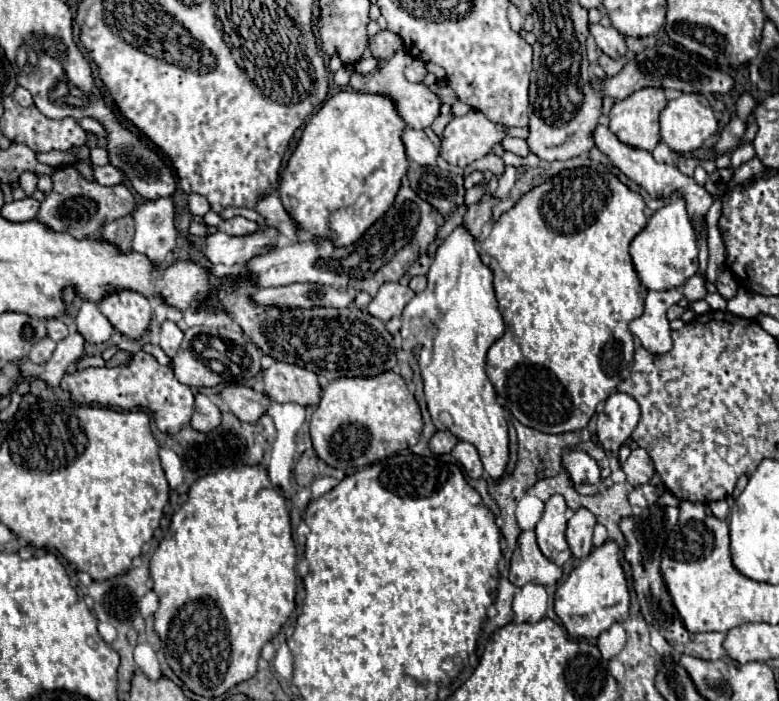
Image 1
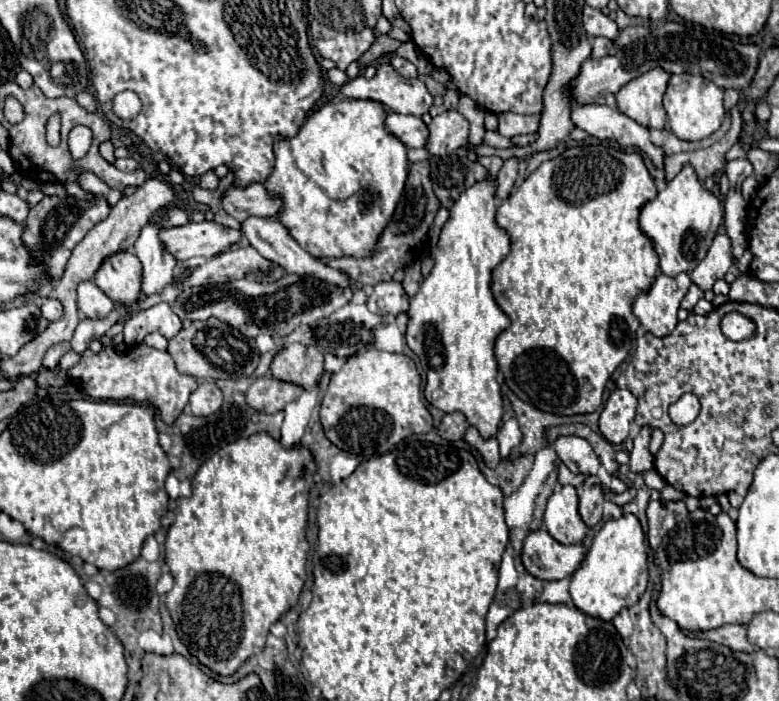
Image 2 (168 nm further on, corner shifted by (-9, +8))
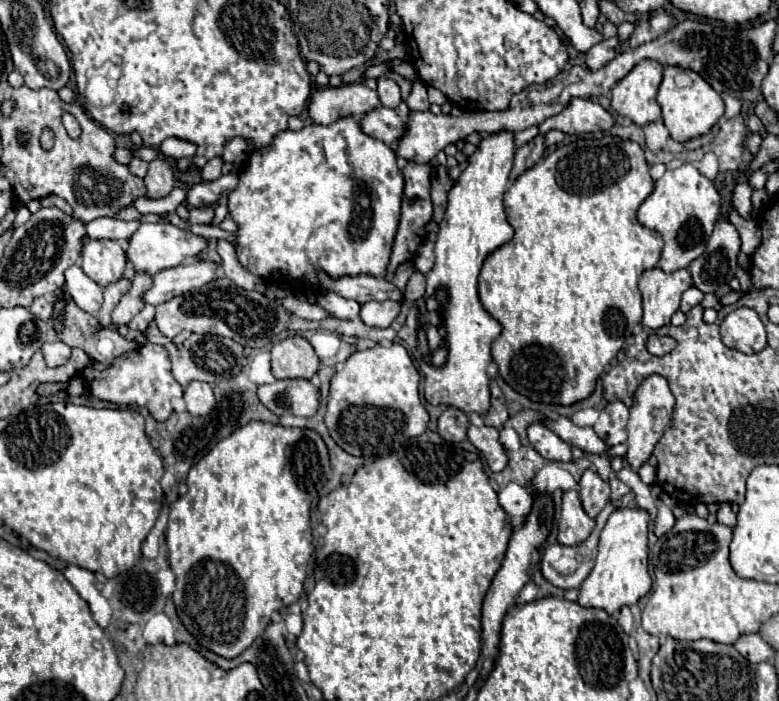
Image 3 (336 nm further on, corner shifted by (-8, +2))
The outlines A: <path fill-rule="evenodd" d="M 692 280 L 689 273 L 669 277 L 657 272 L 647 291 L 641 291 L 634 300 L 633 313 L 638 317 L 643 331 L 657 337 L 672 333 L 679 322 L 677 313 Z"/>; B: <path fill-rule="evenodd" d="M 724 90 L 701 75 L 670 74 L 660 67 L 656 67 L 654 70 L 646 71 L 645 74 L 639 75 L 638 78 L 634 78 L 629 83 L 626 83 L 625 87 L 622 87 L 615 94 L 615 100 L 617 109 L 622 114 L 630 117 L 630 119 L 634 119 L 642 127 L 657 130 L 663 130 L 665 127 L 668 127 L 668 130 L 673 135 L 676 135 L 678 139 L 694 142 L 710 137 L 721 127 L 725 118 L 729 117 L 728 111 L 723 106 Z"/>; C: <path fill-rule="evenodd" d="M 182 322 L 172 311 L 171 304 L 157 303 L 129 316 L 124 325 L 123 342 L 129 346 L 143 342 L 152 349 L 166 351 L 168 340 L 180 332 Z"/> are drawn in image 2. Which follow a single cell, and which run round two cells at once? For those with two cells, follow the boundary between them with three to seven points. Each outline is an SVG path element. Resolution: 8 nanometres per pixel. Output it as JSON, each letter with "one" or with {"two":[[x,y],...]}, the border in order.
{"A":"one","B":{"two":[[671,74],[662,98],[668,126]]},"C":{"two":[[168,339],[155,330],[150,332],[143,341]]}}

